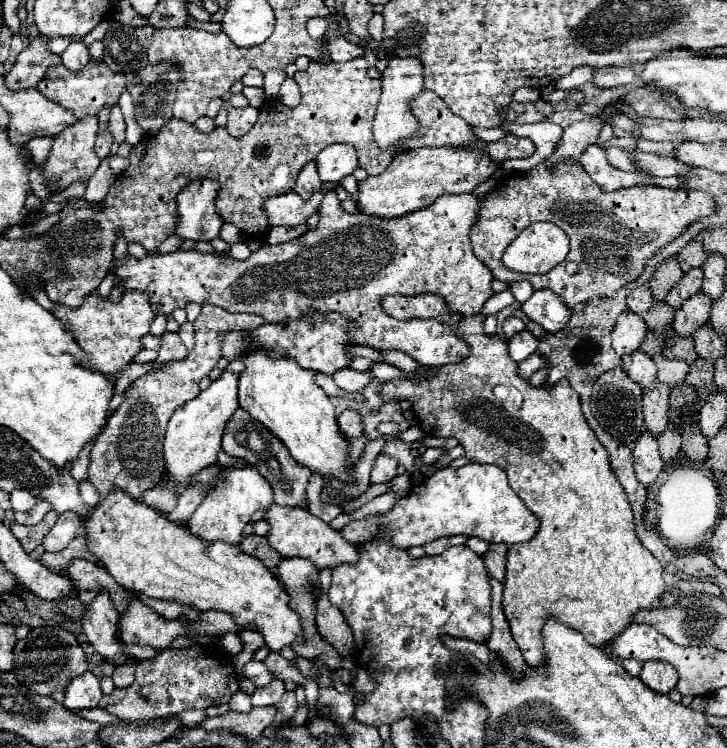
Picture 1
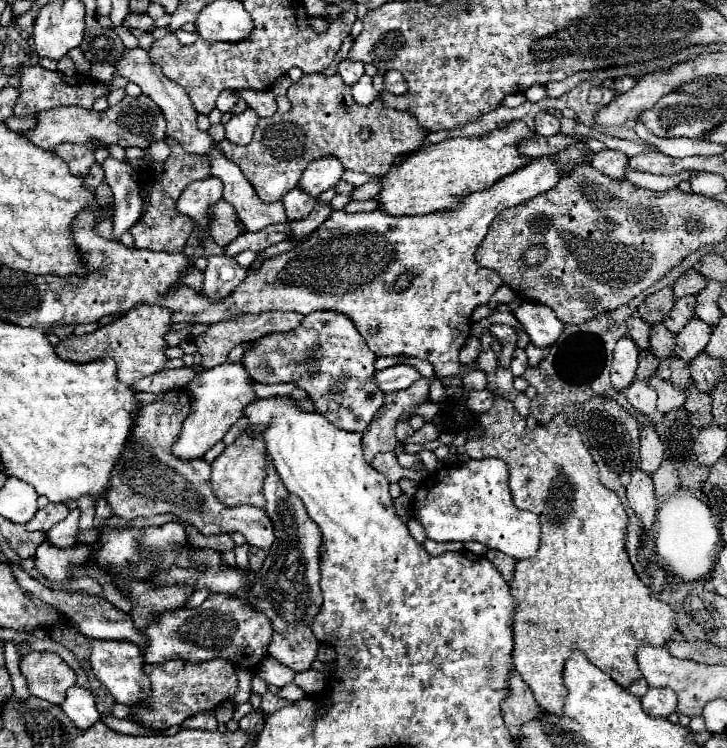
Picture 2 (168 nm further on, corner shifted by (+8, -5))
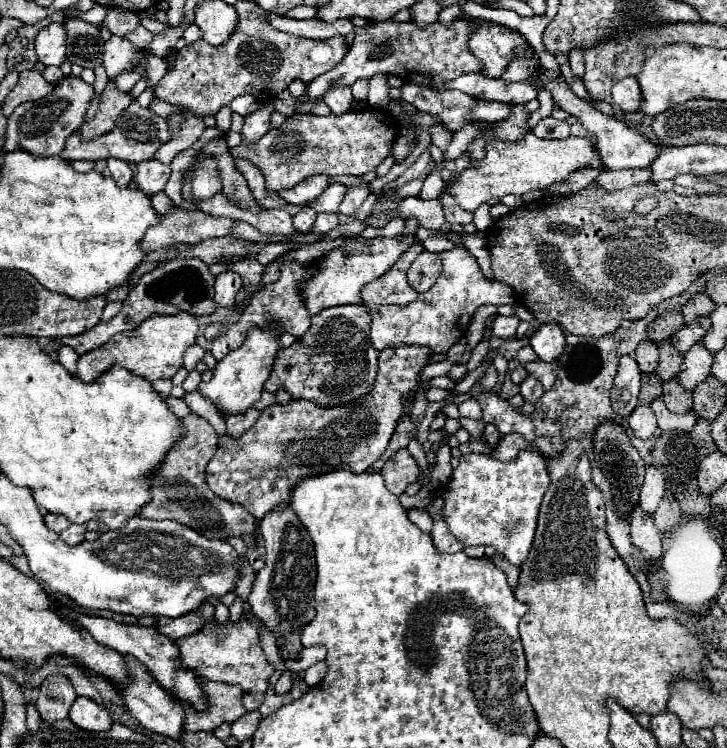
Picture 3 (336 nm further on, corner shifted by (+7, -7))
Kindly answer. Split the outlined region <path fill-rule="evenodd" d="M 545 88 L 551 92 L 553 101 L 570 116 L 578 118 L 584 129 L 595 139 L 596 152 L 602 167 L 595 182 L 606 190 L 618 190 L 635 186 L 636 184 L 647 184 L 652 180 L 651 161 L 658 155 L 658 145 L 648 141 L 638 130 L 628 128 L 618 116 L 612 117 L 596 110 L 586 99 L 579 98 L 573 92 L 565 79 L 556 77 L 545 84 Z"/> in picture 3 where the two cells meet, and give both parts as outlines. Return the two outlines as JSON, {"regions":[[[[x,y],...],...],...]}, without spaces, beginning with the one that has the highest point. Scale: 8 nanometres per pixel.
{"regions":[[[[562,76],[556,77],[554,80],[549,81],[549,83],[546,83],[545,88],[551,92],[554,103],[570,116],[578,118],[584,129],[595,139],[596,152],[598,152],[603,169],[621,170],[650,167],[651,161],[654,161],[654,157],[658,155],[658,145],[648,141],[638,130],[628,128],[618,116],[612,117],[603,114],[599,110],[596,110],[592,104],[586,102],[586,99],[579,98],[569,88],[569,85],[566,84]]],[[[630,168],[621,170],[601,169],[595,182],[606,190],[618,190],[635,186],[636,184],[647,184],[652,180],[652,169]]]]}

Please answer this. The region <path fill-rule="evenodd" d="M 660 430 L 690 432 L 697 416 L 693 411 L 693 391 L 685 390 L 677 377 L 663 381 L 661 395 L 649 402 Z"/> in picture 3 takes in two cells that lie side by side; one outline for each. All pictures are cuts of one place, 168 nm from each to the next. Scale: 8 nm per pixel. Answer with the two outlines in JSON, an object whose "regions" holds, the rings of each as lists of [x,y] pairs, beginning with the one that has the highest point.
{"regions":[[[[677,377],[663,381],[661,395],[671,412],[693,411],[693,391],[685,390]]],[[[662,395],[655,396],[649,402],[650,408],[656,415],[658,428],[660,430],[678,430],[678,432],[690,432],[690,428],[695,426],[697,416],[694,411],[686,413],[671,412],[666,408]]]]}

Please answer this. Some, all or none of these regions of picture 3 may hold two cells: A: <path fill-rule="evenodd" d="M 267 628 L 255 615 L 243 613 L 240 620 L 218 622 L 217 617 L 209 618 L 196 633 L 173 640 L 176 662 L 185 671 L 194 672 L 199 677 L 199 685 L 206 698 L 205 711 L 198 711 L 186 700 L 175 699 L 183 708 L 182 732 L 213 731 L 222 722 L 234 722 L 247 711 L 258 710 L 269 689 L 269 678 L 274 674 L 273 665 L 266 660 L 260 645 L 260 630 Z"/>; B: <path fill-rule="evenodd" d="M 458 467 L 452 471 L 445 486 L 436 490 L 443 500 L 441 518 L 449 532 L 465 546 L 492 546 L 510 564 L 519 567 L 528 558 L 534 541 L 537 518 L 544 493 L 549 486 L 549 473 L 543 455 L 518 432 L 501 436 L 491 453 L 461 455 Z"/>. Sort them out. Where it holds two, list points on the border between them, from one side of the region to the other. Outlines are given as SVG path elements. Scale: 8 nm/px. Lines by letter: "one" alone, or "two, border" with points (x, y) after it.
A: two, border (200, 678), (206, 677), (216, 681), (236, 684), (241, 691), (241, 701), (246, 711)
B: two, border (534, 451), (527, 449), (521, 451), (511, 461), (502, 461), (492, 457), (490, 454)

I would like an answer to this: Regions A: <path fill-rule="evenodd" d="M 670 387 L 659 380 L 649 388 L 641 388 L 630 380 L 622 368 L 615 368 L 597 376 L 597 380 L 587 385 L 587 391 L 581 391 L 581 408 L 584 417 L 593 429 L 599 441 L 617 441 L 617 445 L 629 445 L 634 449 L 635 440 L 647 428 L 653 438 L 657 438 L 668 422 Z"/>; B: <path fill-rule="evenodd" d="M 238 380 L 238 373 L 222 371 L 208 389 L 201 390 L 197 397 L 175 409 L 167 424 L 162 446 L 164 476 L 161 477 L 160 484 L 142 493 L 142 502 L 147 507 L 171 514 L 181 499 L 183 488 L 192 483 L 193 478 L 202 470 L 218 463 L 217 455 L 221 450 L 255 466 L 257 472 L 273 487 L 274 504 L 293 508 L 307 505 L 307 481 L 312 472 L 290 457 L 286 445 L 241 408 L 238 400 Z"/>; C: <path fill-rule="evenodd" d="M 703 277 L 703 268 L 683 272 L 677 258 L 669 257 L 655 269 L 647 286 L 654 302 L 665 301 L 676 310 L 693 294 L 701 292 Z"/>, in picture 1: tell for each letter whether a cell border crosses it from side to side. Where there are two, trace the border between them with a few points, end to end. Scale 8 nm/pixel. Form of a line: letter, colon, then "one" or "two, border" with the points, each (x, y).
A: two, border (643, 389), (641, 411), (646, 427)
B: two, border (239, 405), (228, 418), (227, 424), (224, 427), (221, 435), (222, 449)
C: two, border (683, 272), (678, 281), (666, 293), (664, 300)

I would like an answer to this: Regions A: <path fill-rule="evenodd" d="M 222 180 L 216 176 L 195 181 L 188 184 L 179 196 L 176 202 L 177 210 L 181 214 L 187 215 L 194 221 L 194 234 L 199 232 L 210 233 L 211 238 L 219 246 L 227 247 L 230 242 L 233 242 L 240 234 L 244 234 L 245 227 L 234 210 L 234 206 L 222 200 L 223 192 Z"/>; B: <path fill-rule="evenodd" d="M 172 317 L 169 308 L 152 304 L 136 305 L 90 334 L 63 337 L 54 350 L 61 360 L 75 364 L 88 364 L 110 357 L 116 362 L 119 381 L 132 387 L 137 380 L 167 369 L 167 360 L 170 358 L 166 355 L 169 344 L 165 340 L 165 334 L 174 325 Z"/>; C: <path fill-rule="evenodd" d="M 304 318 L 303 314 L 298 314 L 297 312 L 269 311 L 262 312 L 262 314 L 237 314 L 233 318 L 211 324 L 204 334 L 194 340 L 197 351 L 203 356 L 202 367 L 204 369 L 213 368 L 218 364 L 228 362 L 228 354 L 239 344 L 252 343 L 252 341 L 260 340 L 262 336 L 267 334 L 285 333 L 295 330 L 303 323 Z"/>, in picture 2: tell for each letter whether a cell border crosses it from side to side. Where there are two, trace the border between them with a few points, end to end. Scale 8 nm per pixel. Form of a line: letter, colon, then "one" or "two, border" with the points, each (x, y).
A: two, border (221, 200), (208, 211), (210, 232)
B: one
C: one

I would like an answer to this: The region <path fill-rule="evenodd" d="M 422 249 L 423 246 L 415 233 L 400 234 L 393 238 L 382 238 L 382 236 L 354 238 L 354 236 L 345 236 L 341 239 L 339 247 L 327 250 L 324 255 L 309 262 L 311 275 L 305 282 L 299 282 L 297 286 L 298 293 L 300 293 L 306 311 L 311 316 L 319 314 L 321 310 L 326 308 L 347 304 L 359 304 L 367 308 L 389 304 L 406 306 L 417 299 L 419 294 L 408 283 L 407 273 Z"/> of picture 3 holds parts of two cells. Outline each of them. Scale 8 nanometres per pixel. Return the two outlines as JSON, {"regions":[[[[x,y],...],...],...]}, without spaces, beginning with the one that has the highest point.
{"regions":[[[[415,233],[400,234],[393,238],[382,238],[382,236],[374,238],[343,237],[339,247],[327,250],[324,255],[309,262],[311,275],[305,282],[299,282],[297,286],[306,311],[311,316],[315,316],[321,310],[334,306],[347,304],[365,306],[361,298],[362,289],[373,280],[384,276],[385,272],[389,272],[400,256],[415,247],[417,242],[419,239]]],[[[421,242],[406,251],[389,272],[384,276],[367,284],[361,293],[365,307],[377,307],[382,305],[396,304],[406,306],[417,299],[418,292],[408,283],[407,273],[418,254],[422,252]]]]}

